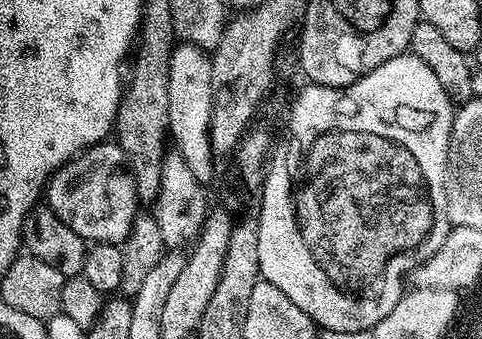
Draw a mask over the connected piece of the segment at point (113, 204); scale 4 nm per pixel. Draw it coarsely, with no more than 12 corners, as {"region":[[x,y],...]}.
{"region":[[114,139],[61,165],[44,201],[83,241],[121,246],[140,209]]}

